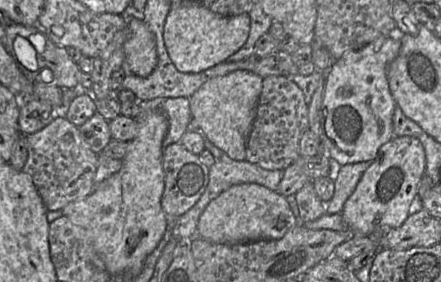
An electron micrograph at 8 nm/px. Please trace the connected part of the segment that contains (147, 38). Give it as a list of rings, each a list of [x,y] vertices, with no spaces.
[[[137,17],[127,20],[128,36],[124,43],[122,69],[139,77],[149,76],[157,65],[157,51],[154,36]]]

